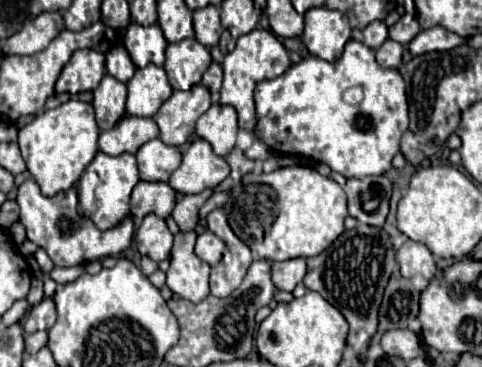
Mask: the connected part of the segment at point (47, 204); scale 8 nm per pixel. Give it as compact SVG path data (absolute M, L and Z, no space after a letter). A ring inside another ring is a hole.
M27 179L21 183L17 193L17 203L21 207L19 221L27 229L27 239L35 245L43 247L51 261L57 267L71 267L71 265L85 265L89 261L119 255L125 251L133 239L133 221L131 217L123 219L117 227L99 231L89 219L79 217L77 213L77 191L69 189L63 193L57 193L55 197L45 197L39 191L39 185L33 179Z

